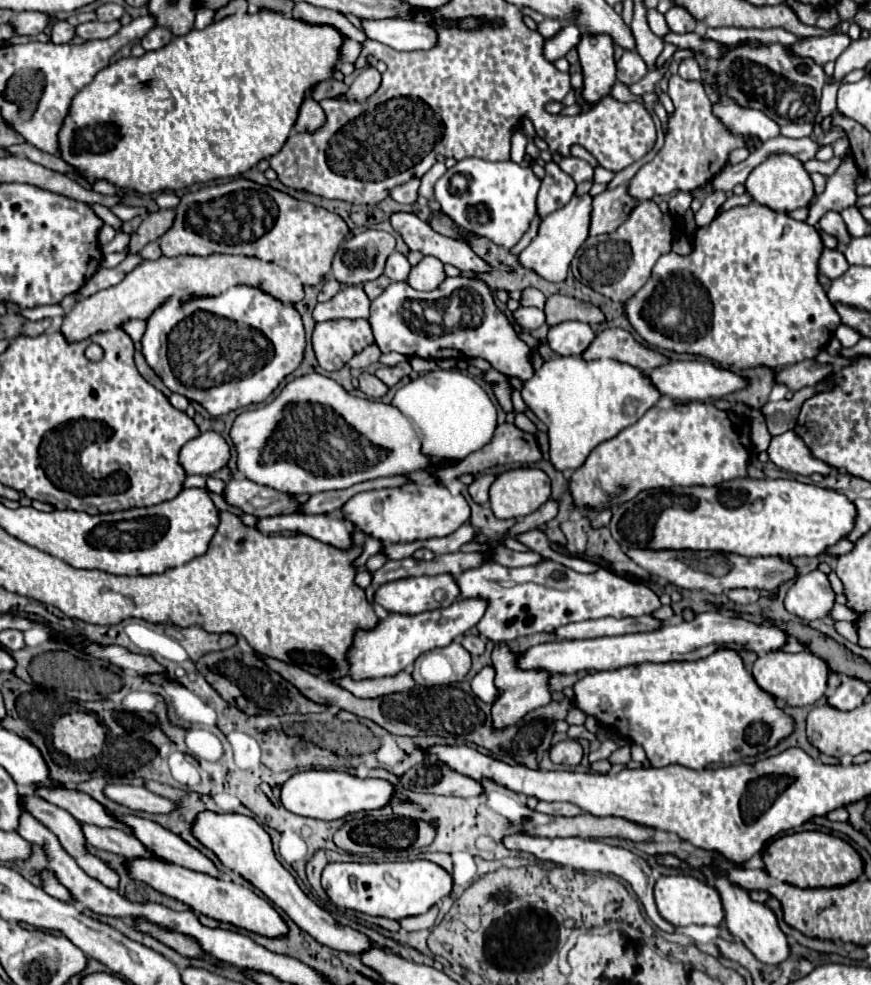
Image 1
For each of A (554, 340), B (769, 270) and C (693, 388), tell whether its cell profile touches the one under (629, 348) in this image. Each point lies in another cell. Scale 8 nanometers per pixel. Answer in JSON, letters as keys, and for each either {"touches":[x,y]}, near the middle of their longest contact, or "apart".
{"A":{"touches":[590,344]},"B":{"touches":[651,346]},"C":{"touches":[658,366]}}

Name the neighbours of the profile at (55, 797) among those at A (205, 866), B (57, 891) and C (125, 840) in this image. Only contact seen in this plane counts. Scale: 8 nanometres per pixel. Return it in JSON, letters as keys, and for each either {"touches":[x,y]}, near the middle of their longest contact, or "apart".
{"A":{"touches":[124,822]},"B":"apart","C":{"touches":[107,827]}}

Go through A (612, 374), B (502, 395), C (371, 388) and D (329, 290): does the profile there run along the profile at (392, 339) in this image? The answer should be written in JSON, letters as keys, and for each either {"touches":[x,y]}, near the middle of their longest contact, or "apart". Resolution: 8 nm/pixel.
{"A":{"touches":[530,377]},"B":{"touches":[500,372]},"C":"apart","D":"apart"}

